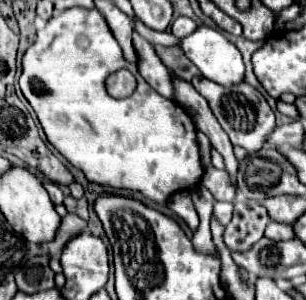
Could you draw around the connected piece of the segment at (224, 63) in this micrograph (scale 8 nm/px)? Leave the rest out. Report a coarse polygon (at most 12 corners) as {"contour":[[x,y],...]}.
{"contour":[[201,25],[179,47],[205,79],[245,81],[241,51]]}

